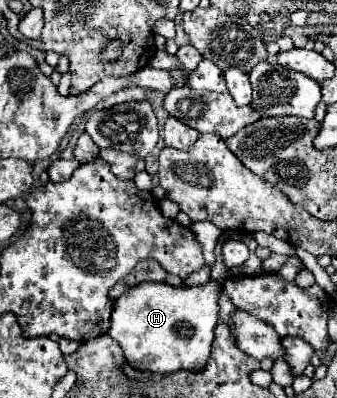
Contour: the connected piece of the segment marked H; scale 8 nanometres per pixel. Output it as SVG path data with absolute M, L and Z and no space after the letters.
M142 282L114 302L108 334L120 342L126 360L136 370L170 374L178 370L200 372L208 358L218 322L218 284L168 286L164 282Z

